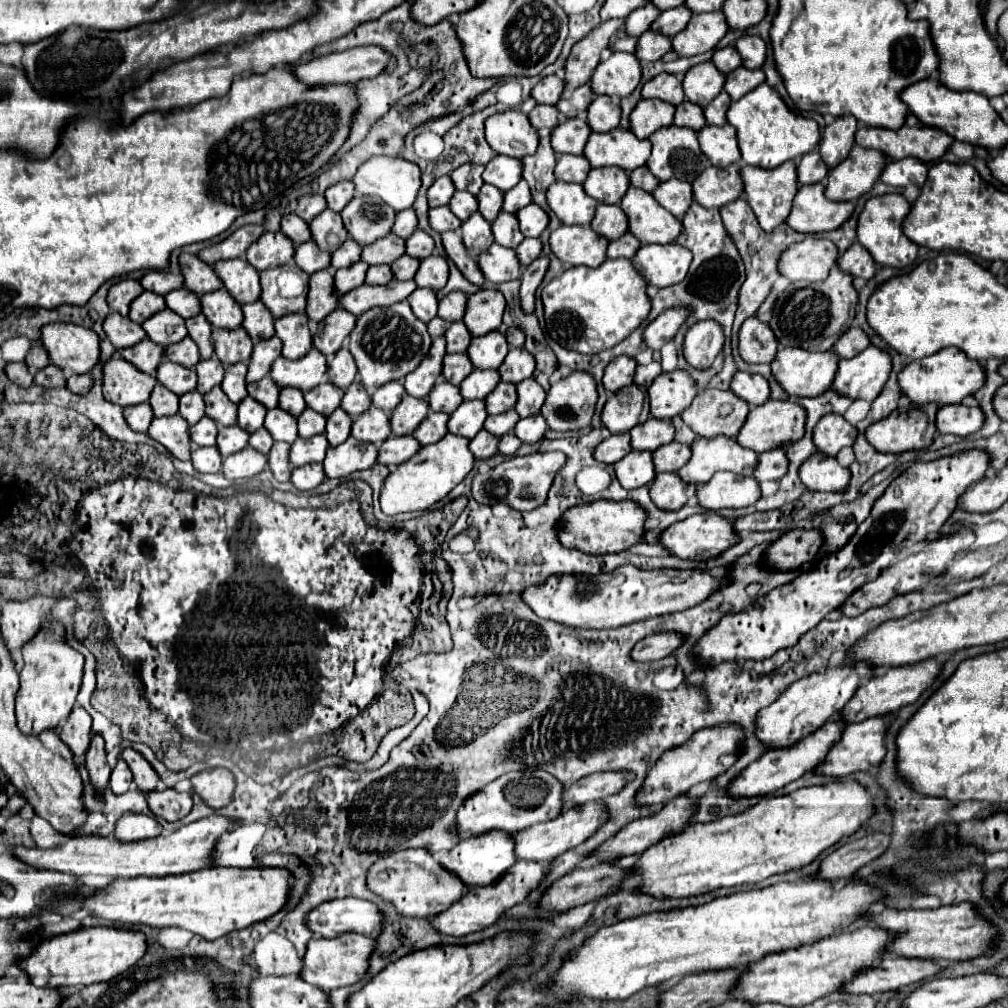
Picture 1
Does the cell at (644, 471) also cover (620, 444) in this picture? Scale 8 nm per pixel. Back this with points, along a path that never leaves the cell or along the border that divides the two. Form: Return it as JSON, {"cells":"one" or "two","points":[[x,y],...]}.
{"cells":"two","points":[[613,465],[616,462],[622,460],[622,458],[625,458],[626,454],[632,452],[633,449]]}

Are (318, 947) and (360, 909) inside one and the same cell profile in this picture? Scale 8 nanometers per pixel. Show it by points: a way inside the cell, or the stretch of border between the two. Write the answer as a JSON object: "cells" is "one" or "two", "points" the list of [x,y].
{"cells":"two","points":[[315,937],[332,939],[347,933],[358,933],[363,934],[368,938],[373,938],[376,941]]}

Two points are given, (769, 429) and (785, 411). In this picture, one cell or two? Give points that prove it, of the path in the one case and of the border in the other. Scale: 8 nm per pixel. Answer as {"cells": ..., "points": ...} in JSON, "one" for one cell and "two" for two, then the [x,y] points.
{"cells":"one","points":[[777,422]]}

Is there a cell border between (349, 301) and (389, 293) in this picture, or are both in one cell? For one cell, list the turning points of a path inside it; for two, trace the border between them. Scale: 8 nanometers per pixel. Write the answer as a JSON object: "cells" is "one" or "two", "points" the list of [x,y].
{"cells":"one","points":[[352,305]]}

